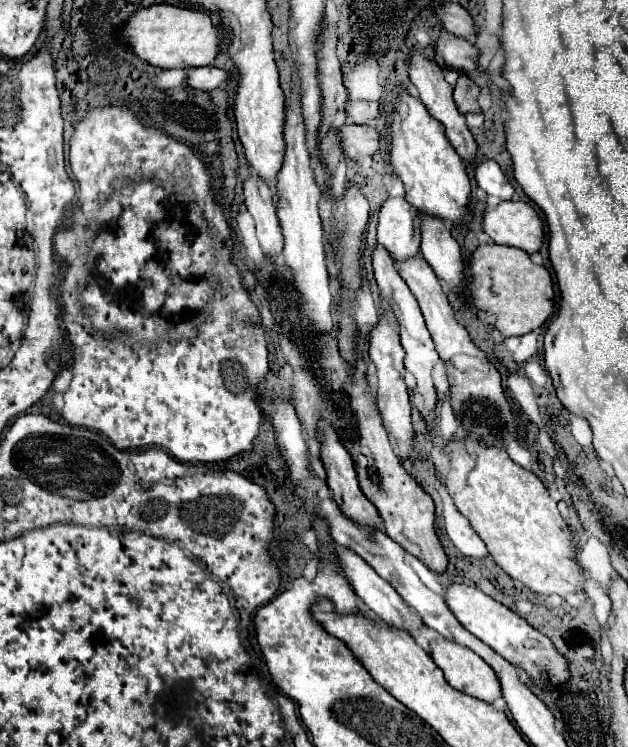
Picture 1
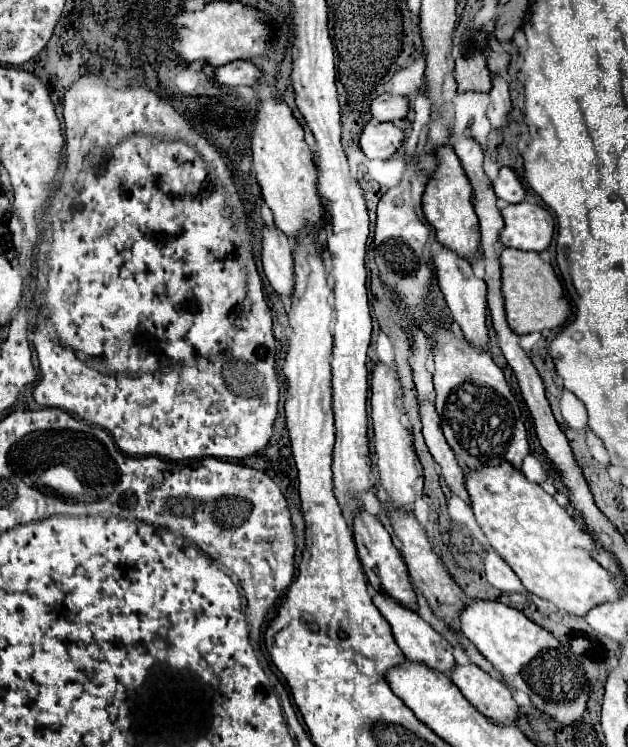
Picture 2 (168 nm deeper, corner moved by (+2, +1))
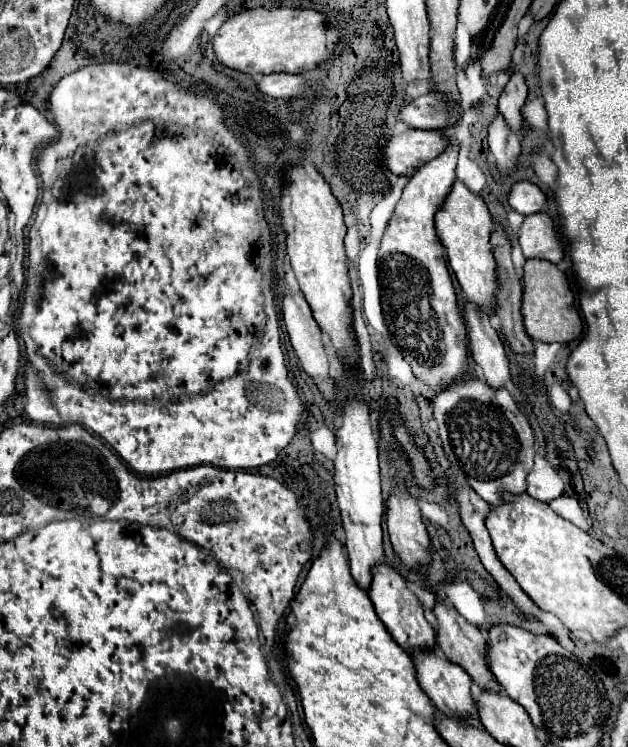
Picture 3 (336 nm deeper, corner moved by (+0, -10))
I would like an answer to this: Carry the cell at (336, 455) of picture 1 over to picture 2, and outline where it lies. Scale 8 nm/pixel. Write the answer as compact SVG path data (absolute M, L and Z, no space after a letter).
M360 508L358 514L352 520L352 534L354 534L354 542L356 542L356 548L358 548L358 556L362 560L364 572L368 576L368 582L376 590L386 592L392 598L396 598L400 604L416 610L416 594L414 594L412 586L410 586L404 560L402 560L400 552L396 550L396 546L392 544L392 538L384 530L384 526L380 524L380 520L376 516L372 516L370 512L366 512L366 508Z

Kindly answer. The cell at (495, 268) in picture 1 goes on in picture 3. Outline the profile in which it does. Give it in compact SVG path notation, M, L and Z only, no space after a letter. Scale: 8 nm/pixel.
M528 259L524 265L524 297L522 315L528 335L544 343L568 343L582 335L582 319L574 307L574 293L566 275L550 261Z

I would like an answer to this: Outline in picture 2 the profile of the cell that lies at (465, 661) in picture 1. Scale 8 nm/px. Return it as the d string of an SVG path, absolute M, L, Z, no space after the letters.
M456 664L450 672L450 680L460 688L470 704L494 722L514 722L518 718L518 704L514 702L508 686L476 664Z

